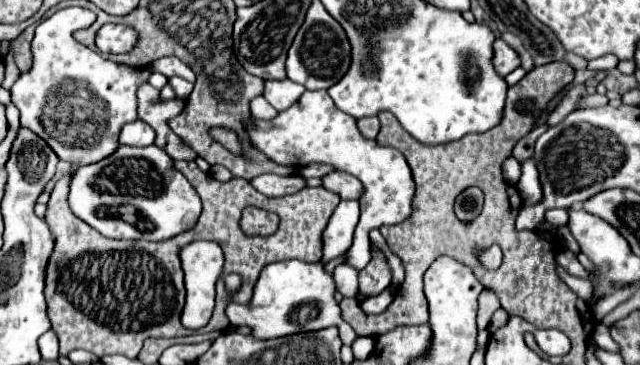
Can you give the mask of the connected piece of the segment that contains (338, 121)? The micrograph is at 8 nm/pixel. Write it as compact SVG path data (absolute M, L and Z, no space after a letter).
M304 91L300 101L294 107L278 113L274 119L264 121L254 115L246 119L246 131L250 143L262 151L270 161L278 165L290 165L296 171L312 163L332 165L338 171L346 171L362 181L364 193L360 201L360 221L354 231L354 243L346 251L346 265L362 271L370 261L370 243L368 233L380 225L402 223L412 213L412 195L414 181L406 157L398 149L382 147L376 141L366 139L356 127L356 119L348 113L342 113L328 91Z

